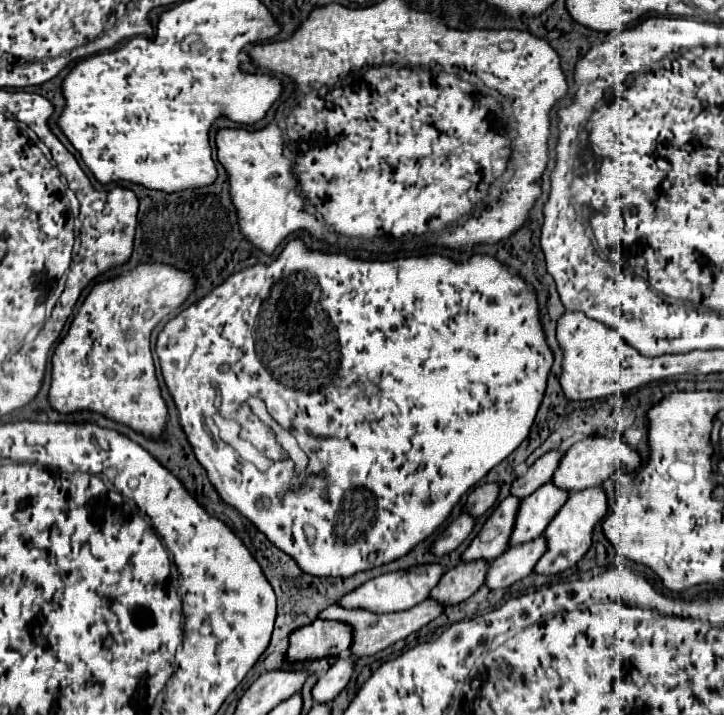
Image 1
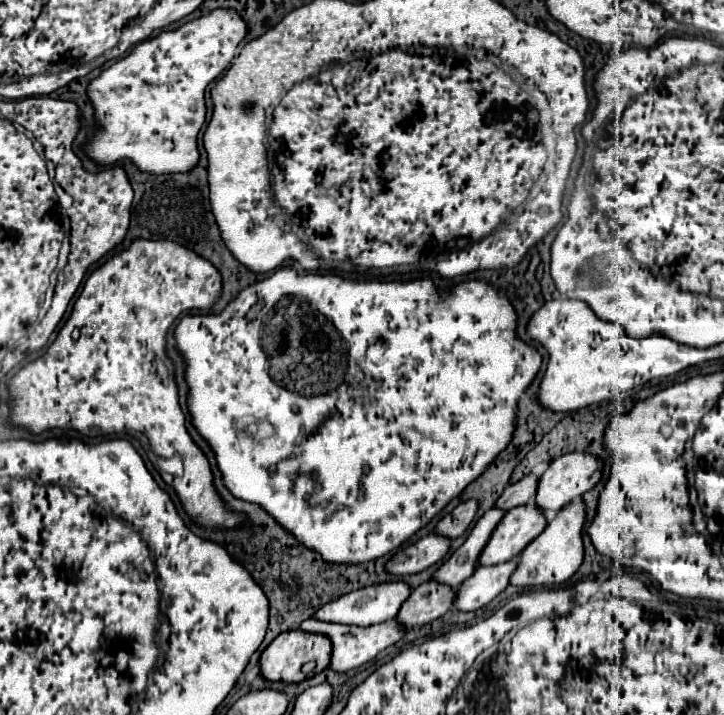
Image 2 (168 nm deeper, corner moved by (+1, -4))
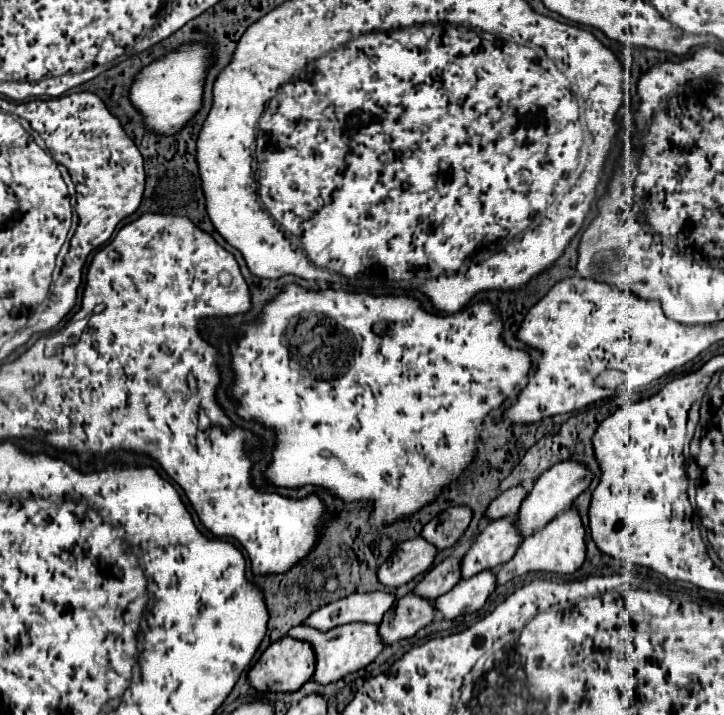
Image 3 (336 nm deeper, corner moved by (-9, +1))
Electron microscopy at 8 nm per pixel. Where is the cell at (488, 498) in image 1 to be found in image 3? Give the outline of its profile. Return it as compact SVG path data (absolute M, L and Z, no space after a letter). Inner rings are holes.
M454 506L438 514L422 528L422 538L438 550L446 550L458 542L472 520L472 510L466 506Z

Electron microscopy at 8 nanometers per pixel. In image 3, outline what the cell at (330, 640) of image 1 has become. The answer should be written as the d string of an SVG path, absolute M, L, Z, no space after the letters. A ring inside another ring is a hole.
M286 636L264 650L260 660L250 668L248 680L252 688L256 688L258 692L296 692L302 684L306 684L312 678L314 666L316 658L312 646Z

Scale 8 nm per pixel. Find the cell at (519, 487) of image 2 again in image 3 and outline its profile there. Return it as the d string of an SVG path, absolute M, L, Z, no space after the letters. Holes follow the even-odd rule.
M522 486L510 488L502 492L498 498L490 502L490 506L484 512L484 518L488 520L498 520L498 518L512 518L518 514L520 502L526 498L526 490Z

